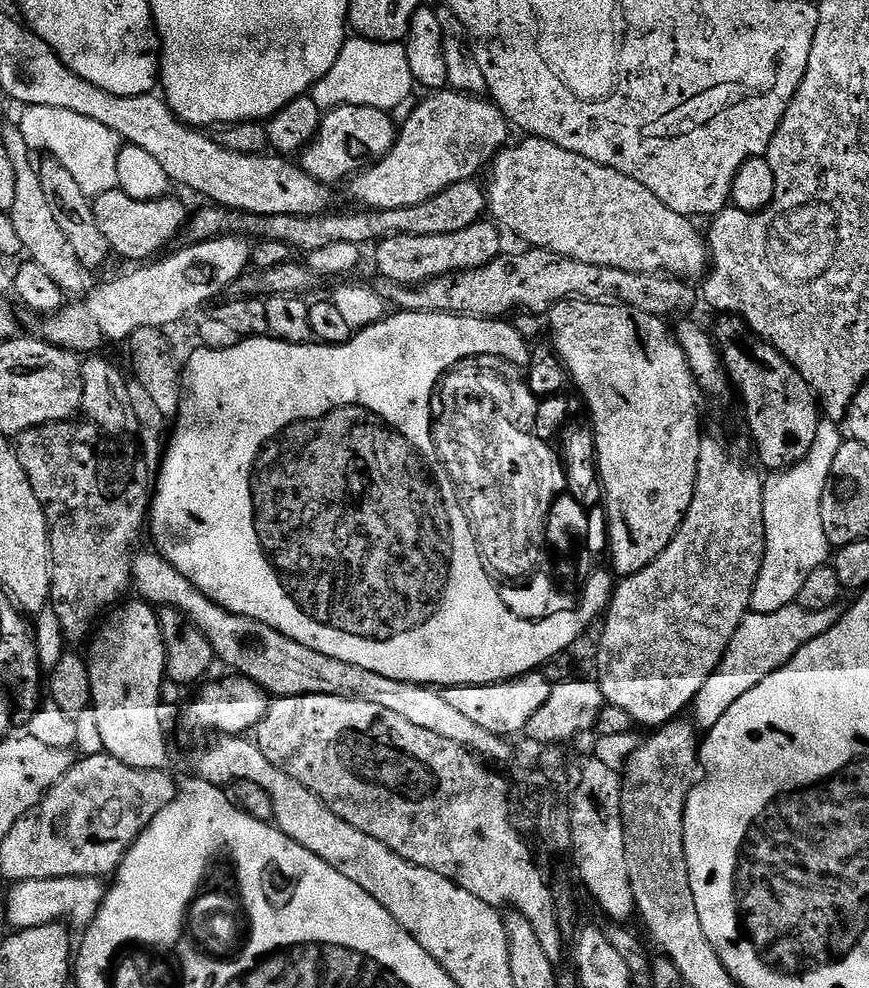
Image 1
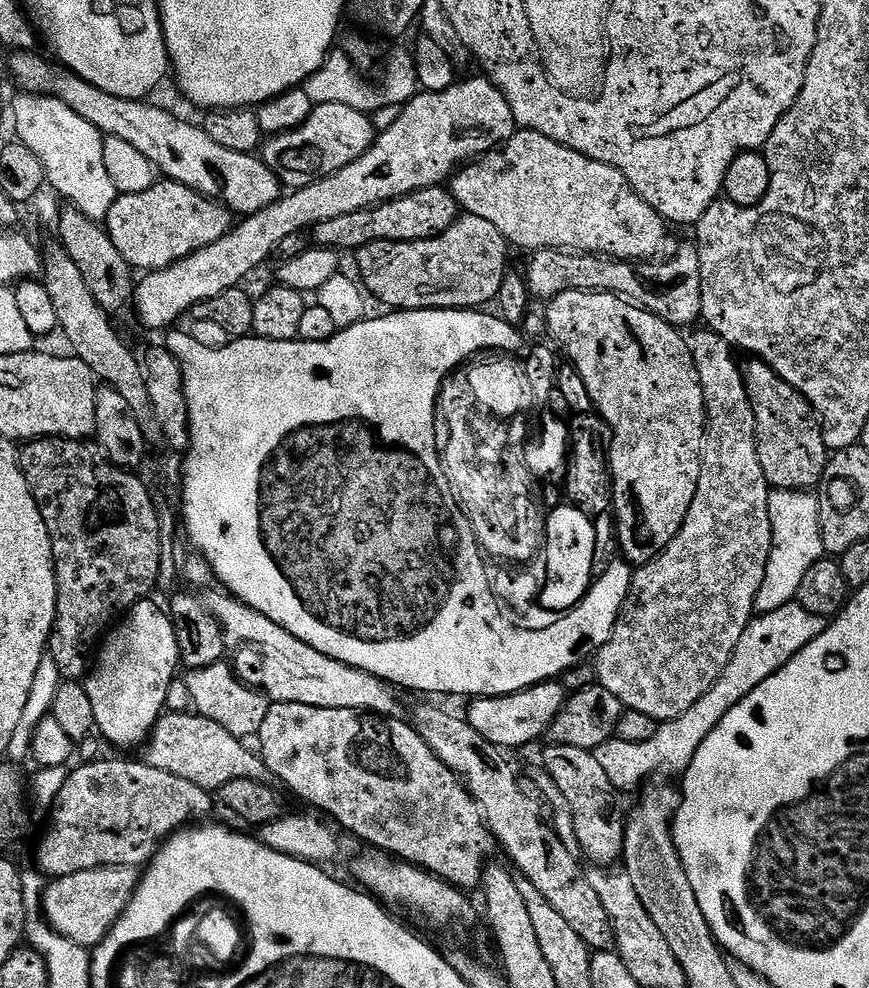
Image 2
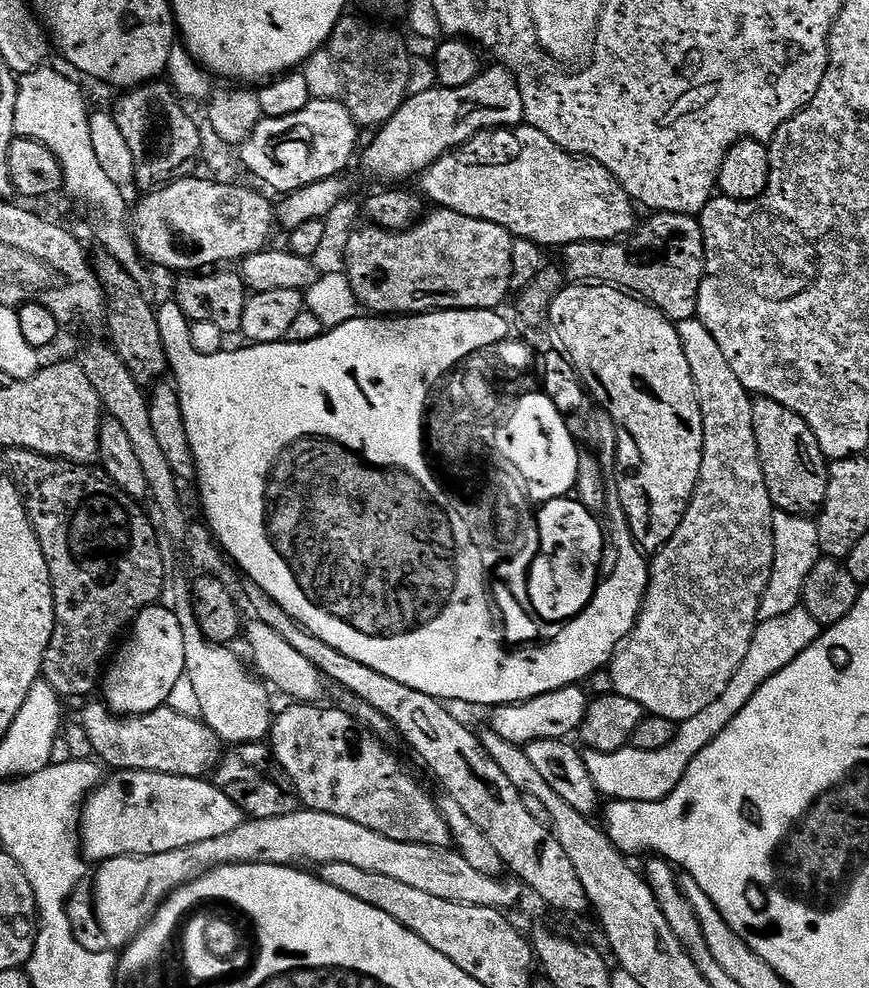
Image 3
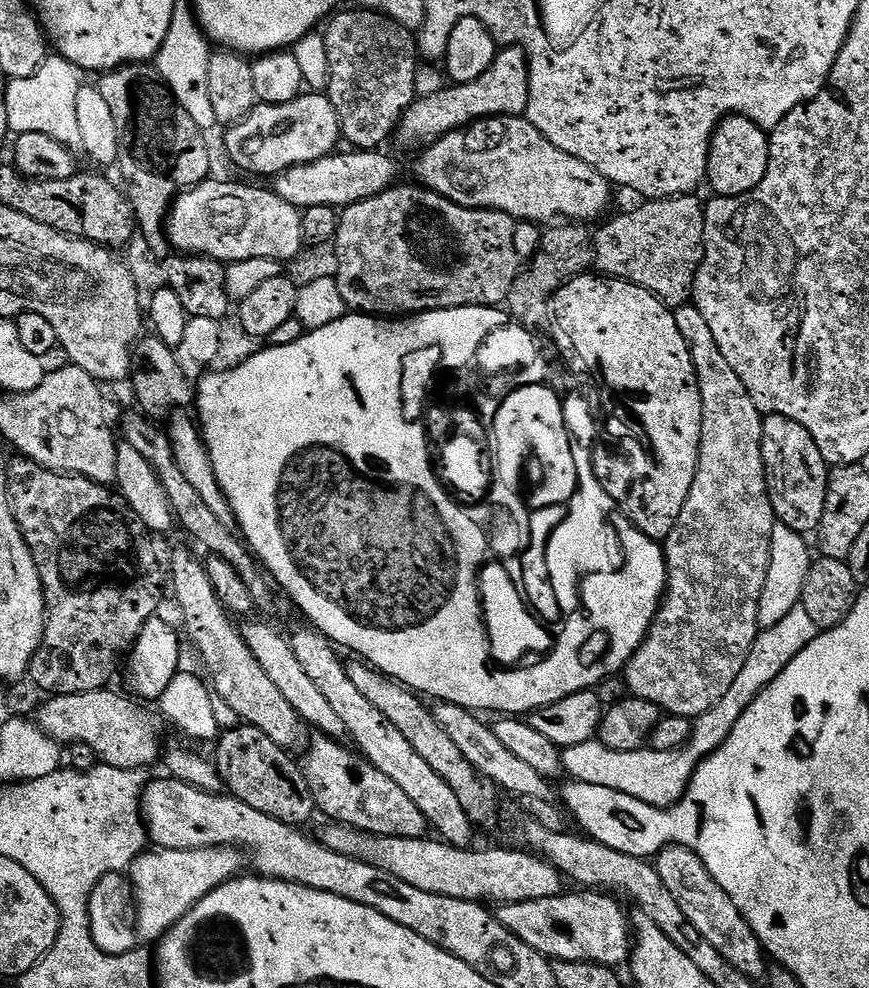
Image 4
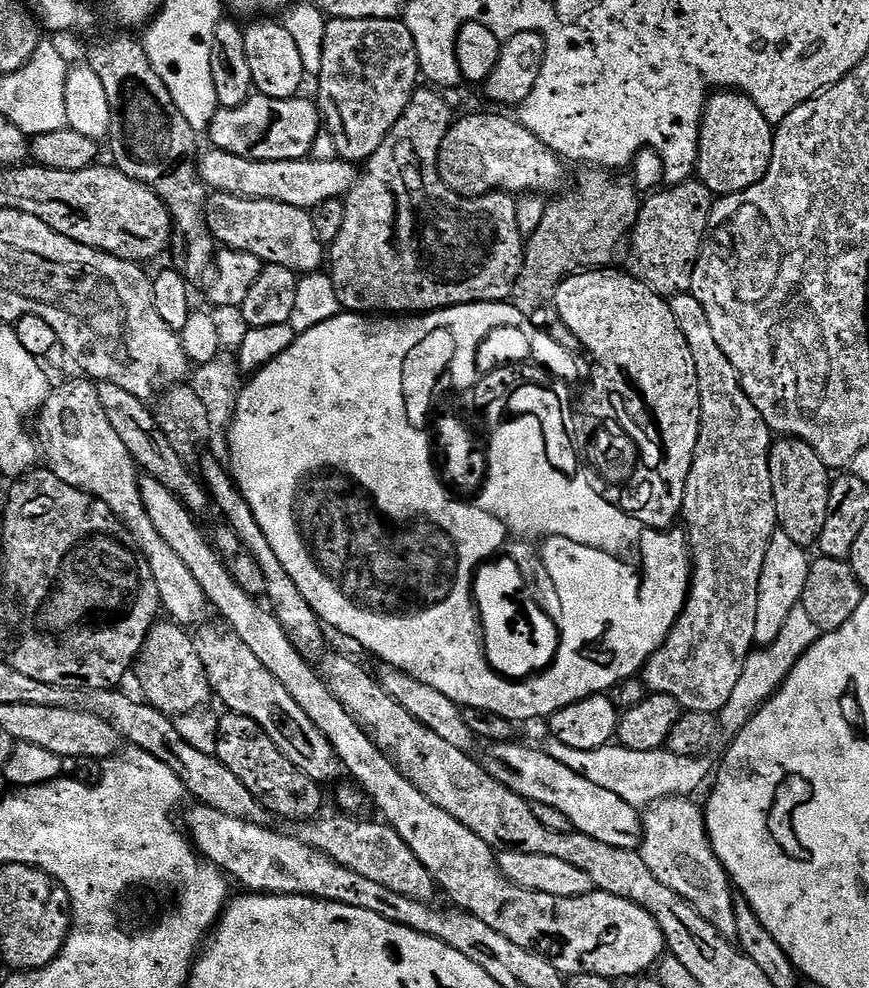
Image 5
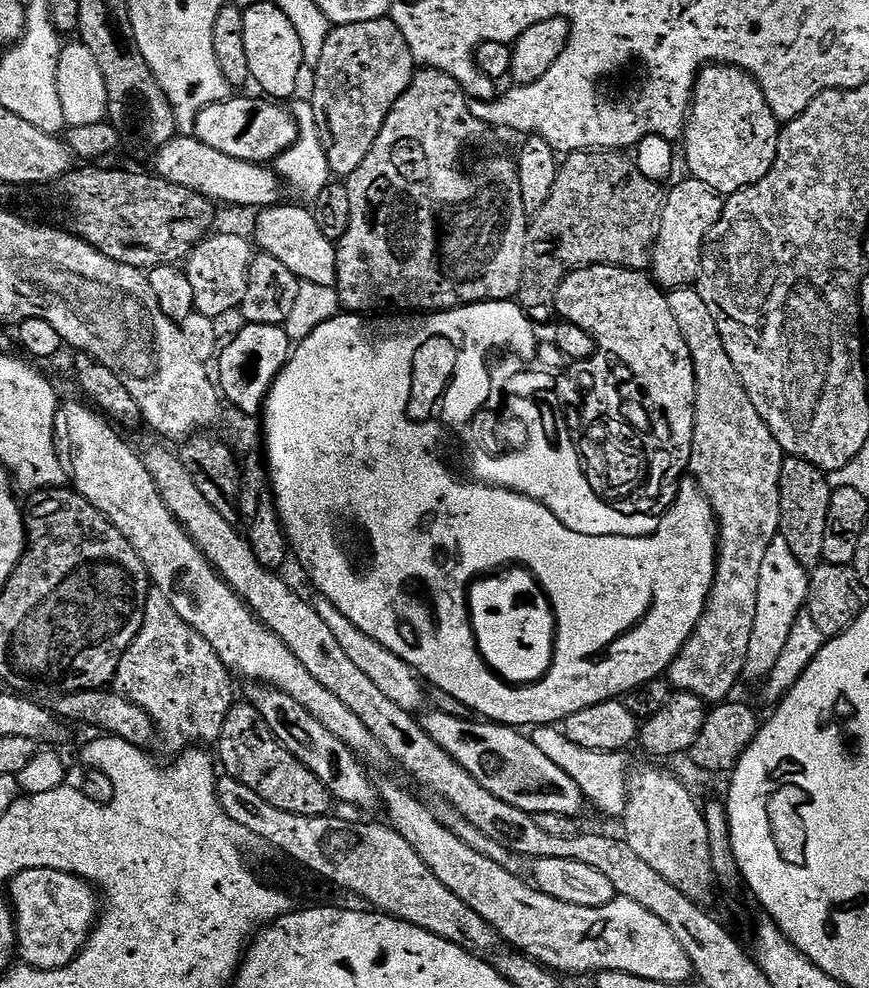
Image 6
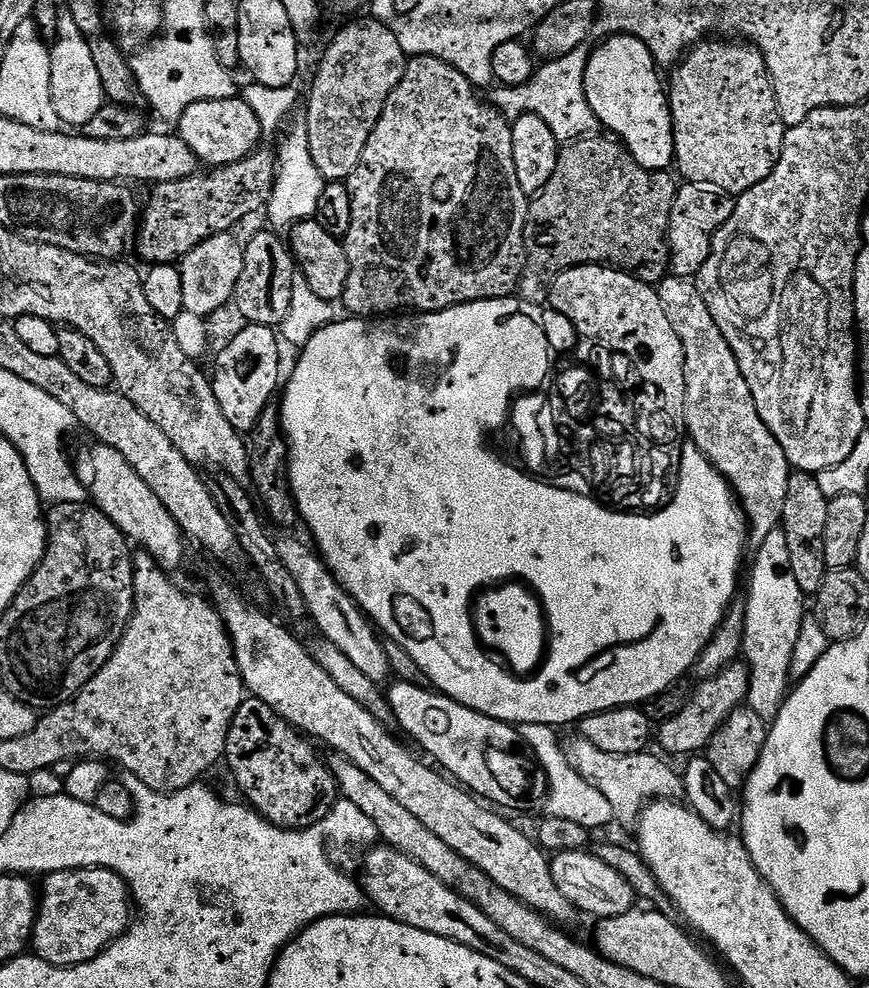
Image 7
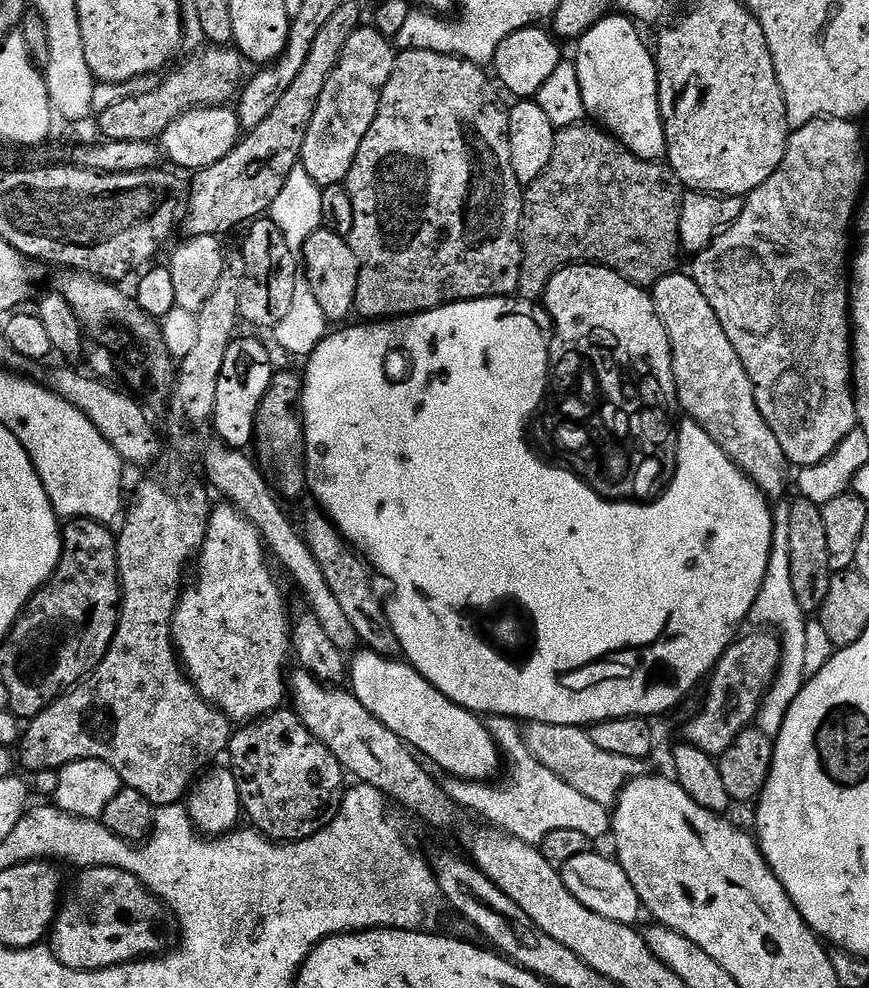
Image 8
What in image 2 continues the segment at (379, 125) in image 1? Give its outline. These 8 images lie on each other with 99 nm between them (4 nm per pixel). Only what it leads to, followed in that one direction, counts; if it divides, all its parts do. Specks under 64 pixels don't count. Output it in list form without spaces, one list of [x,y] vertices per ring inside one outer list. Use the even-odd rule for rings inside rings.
[[[317,104],[302,126],[263,141],[263,162],[270,166],[285,189],[305,188],[342,170],[342,166],[350,166],[350,162],[362,158],[362,154],[370,150],[378,132],[368,120],[371,120],[369,113],[350,110],[350,106]]]

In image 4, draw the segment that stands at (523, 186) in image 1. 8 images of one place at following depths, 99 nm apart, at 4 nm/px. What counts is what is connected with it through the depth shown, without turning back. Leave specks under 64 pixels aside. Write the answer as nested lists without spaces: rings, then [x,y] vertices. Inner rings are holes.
[[[523,115],[489,116],[486,120],[474,120],[467,128],[446,134],[427,145],[419,156],[415,179],[423,187],[458,206],[505,212],[517,222],[556,222],[561,218],[568,222],[599,221],[614,192],[613,185],[602,174],[598,174],[594,166],[586,166],[586,162],[558,150],[558,146],[551,144]],[[353,150],[350,153],[336,152],[323,156],[313,164],[299,164],[287,168],[274,180],[274,191],[290,206],[298,209],[310,206],[330,206],[337,210],[349,208],[351,204],[374,198],[397,183],[396,164],[384,150]]]

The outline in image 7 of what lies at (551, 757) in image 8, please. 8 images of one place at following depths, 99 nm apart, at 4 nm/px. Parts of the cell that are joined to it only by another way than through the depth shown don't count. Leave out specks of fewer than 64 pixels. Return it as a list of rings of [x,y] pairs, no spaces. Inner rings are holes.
[[[582,738],[575,739],[566,744],[568,761],[579,770],[582,778],[586,778],[595,788],[602,790],[602,794],[606,794],[617,825],[635,825],[645,803],[653,798],[676,798],[681,795],[681,773],[677,769],[675,772],[663,755],[651,756],[651,751],[648,750],[625,756],[606,754],[606,750],[598,750],[598,746],[590,746],[590,742]]]

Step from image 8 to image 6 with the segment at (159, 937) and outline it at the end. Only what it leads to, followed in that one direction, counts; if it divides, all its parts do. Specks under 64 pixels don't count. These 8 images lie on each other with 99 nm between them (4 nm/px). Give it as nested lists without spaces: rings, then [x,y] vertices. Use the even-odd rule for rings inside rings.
[[[26,869],[6,884],[6,895],[16,918],[16,952],[25,965],[49,972],[65,968],[88,941],[88,936],[98,923],[98,892],[81,876],[54,869]]]

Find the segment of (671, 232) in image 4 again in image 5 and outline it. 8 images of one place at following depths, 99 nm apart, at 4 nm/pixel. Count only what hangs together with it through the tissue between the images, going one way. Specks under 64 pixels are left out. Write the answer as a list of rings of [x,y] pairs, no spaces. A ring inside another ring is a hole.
[[[696,178],[651,193],[643,201],[636,225],[632,228],[630,237],[632,249],[628,252],[627,275],[633,276],[635,280],[641,280],[646,287],[652,288],[665,298],[691,293],[694,266],[698,262],[700,248],[704,244],[708,230],[708,215],[712,212],[713,203],[714,193]]]

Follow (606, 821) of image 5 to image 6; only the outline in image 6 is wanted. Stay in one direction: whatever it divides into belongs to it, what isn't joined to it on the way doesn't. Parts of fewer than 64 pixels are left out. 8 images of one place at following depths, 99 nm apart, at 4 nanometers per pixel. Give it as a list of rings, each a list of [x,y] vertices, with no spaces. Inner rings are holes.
[[[433,710],[425,711],[419,722],[426,734],[474,777],[478,786],[490,790],[490,794],[502,798],[502,802],[510,802],[510,806],[518,806],[523,812],[574,817],[579,817],[580,811],[586,808],[578,782],[574,782],[562,766],[554,766],[523,731],[507,724],[481,722],[476,718],[463,720]]]

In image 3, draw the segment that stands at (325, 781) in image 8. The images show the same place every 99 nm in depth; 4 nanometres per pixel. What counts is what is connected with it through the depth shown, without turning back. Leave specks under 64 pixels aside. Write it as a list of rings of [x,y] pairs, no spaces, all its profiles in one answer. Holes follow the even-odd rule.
[[[264,742],[229,747],[214,769],[214,783],[222,794],[226,794],[226,798],[230,798],[230,802],[234,802],[234,806],[244,811],[245,817],[254,820],[278,818],[282,814],[294,814],[302,808],[294,782],[290,782],[286,770],[282,770],[271,747]]]

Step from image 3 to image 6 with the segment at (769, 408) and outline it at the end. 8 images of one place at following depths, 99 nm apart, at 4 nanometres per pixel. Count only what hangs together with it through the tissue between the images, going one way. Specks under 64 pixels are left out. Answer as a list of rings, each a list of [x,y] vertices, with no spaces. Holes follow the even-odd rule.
[[[788,456],[780,479],[780,535],[786,538],[794,558],[806,569],[814,569],[823,561],[822,542],[826,542],[826,518],[830,514],[830,498],[834,489],[818,466],[797,456]]]

